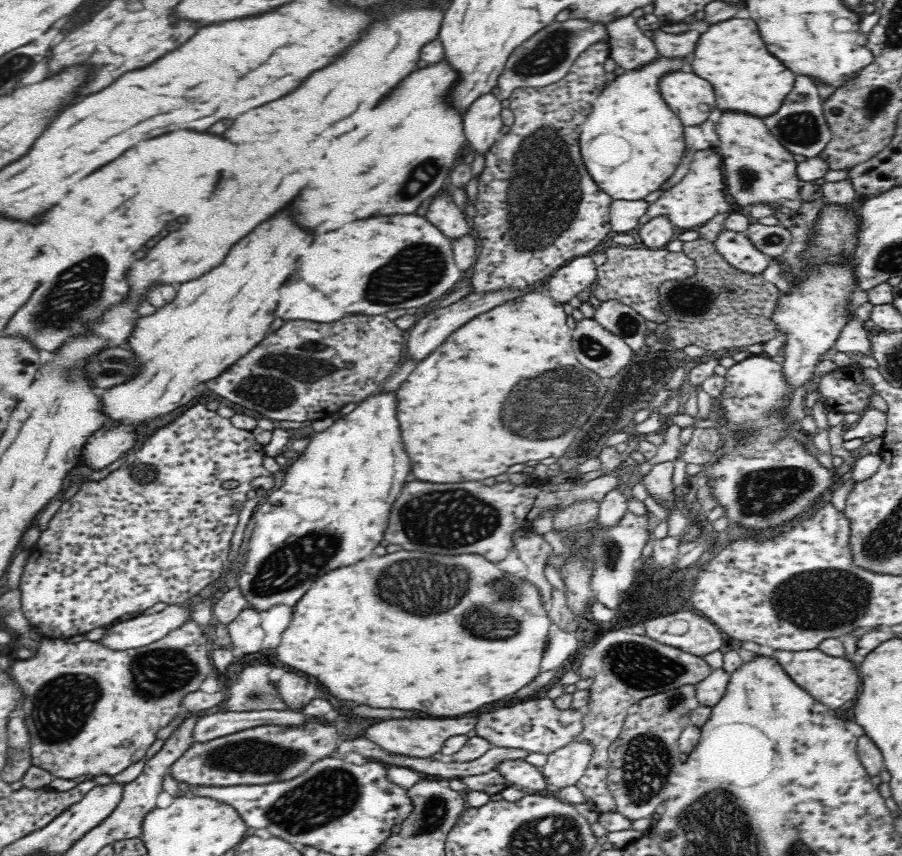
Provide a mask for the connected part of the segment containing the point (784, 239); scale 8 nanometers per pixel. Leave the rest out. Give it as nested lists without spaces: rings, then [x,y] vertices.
[[[749,224],[744,233],[756,249],[774,260],[781,258],[792,240],[791,232],[781,224],[775,226]]]

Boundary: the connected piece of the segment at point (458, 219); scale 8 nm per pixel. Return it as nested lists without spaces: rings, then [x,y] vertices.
[[[446,190],[440,192],[428,208],[427,219],[437,226],[449,239],[460,238],[472,231],[471,221],[458,208],[453,196]]]

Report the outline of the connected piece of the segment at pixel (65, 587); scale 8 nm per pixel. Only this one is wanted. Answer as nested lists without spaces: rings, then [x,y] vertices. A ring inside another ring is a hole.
[[[206,403],[194,404],[174,418],[170,424],[154,430],[152,434],[142,440],[138,448],[130,448],[130,454],[126,454],[126,460],[136,462],[124,462],[118,470],[110,472],[99,480],[88,479],[80,486],[78,492],[71,498],[67,505],[60,506],[60,510],[50,520],[48,529],[41,532],[40,538],[34,544],[34,553],[30,554],[19,581],[21,615],[25,616],[30,624],[38,628],[44,637],[63,640],[76,634],[85,634],[99,626],[111,626],[124,614],[146,610],[158,602],[166,605],[174,605],[188,601],[188,598],[197,596],[199,592],[222,574],[224,562],[230,556],[232,536],[238,526],[239,513],[232,510],[236,502],[245,502],[253,494],[250,482],[258,476],[268,476],[268,470],[264,468],[264,444],[260,444],[252,431],[242,430],[231,423],[230,419],[223,418],[216,411],[206,409]],[[226,480],[238,480],[240,486],[235,489],[222,488],[222,482]]]

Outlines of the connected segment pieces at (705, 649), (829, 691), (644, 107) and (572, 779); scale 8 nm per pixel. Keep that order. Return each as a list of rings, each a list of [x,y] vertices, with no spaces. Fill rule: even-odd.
[[[691,608],[650,619],[645,628],[648,638],[698,656],[716,652],[724,645],[722,631]]]
[[[802,650],[802,652],[772,652],[772,658],[778,660],[778,664],[786,670],[786,674],[790,674],[790,678],[794,678],[794,682],[808,690],[810,696],[814,696],[818,702],[826,704],[828,708],[840,708],[842,704],[850,702],[856,698],[858,688],[860,688],[860,678],[858,672],[854,668],[854,664],[850,664],[844,658],[832,658],[826,656],[824,652],[816,650]]]
[[[658,56],[640,68],[624,71],[608,82],[594,110],[578,126],[580,156],[590,176],[613,200],[642,200],[674,174],[686,147],[685,127],[666,104],[659,84],[663,76],[681,71],[686,63],[685,56]]]
[[[572,741],[548,755],[541,771],[548,790],[553,792],[575,785],[584,774],[592,756],[592,745],[586,741]]]

